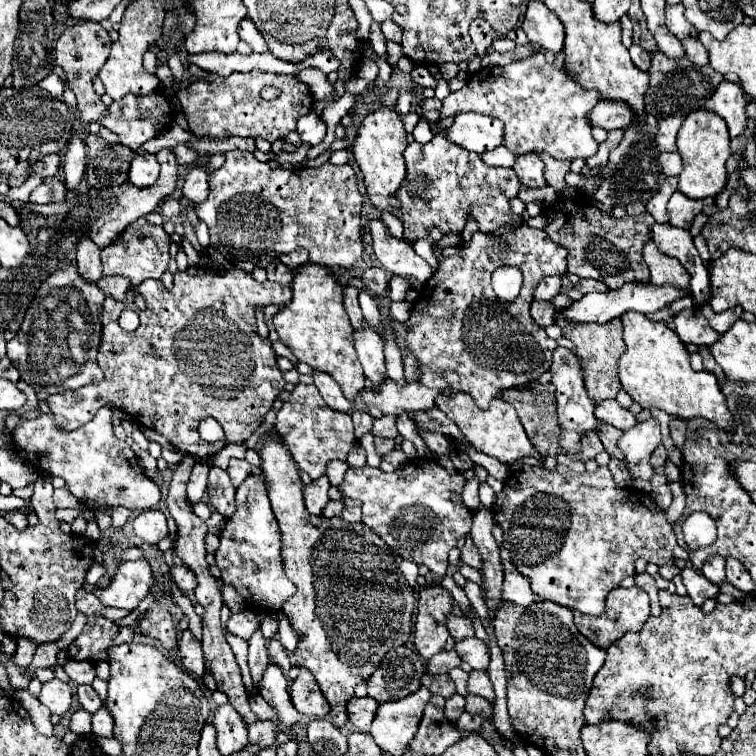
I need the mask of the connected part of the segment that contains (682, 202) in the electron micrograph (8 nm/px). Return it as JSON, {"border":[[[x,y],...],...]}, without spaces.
{"border":[[[673,192],[669,206],[667,206],[669,224],[675,228],[689,230],[695,216],[703,210],[705,204],[707,204],[707,200],[687,200],[687,196],[683,196],[681,192]]]}

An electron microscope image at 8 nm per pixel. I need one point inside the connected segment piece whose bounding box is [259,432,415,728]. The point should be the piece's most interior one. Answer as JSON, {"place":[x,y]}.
{"place":[352,605]}

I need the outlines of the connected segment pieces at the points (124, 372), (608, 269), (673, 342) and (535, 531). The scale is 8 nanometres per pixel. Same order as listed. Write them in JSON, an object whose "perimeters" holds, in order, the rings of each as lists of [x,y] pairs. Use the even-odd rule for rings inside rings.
{"perimeters":[[[[197,266],[197,268],[187,268],[187,270],[183,270],[183,272],[175,272],[175,284],[173,284],[171,290],[167,290],[167,288],[163,286],[161,280],[145,280],[143,284],[139,284],[139,288],[129,288],[129,290],[127,290],[127,296],[125,296],[123,300],[117,300],[117,298],[113,298],[113,296],[107,296],[107,298],[105,298],[105,308],[103,308],[103,314],[101,314],[101,322],[103,322],[101,348],[99,348],[99,354],[97,354],[97,362],[99,362],[99,366],[101,366],[101,370],[103,370],[103,374],[105,374],[105,380],[99,382],[99,384],[93,384],[93,386],[85,386],[85,388],[73,390],[73,392],[59,392],[59,394],[53,394],[47,402],[49,402],[51,412],[55,414],[57,426],[59,426],[61,430],[75,430],[75,428],[83,426],[85,422],[89,422],[101,406],[105,406],[105,404],[111,402],[113,406],[117,406],[117,408],[125,410],[129,416],[133,416],[133,420],[139,422],[141,426],[147,426],[147,428],[151,428],[151,430],[163,434],[163,436],[165,436],[177,450],[181,450],[181,452],[189,452],[189,454],[195,454],[195,456],[209,456],[209,454],[219,452],[219,450],[221,450],[225,444],[229,444],[229,442],[239,442],[239,444],[241,444],[241,442],[247,442],[249,436],[259,428],[263,416],[269,412],[269,408],[273,406],[275,398],[279,396],[279,392],[281,392],[283,386],[285,386],[283,374],[279,372],[277,362],[275,362],[277,356],[275,356],[275,352],[273,352],[273,348],[271,348],[271,342],[269,342],[269,340],[261,340],[261,338],[257,336],[255,308],[263,308],[263,306],[269,306],[269,304],[287,304],[287,302],[291,300],[291,296],[293,296],[293,292],[291,292],[289,286],[275,284],[275,282],[271,282],[271,280],[257,282],[251,274],[247,274],[247,272],[243,272],[241,268],[235,268],[235,266],[229,266],[229,268],[199,268],[199,266]],[[135,292],[141,294],[141,296],[145,298],[147,310],[145,310],[145,312],[137,312],[139,318],[141,318],[141,326],[139,326],[135,332],[125,332],[125,330],[119,326],[119,316],[121,316],[121,312],[123,312],[125,308],[135,310],[135,304],[133,304]],[[207,416],[213,416],[213,418],[219,420],[219,424],[223,426],[223,430],[225,430],[225,440],[223,440],[223,442],[205,442],[205,440],[199,438],[197,426],[199,426],[199,422],[201,422],[203,418],[207,418]]],[[[539,154],[545,162],[545,180],[547,186],[555,188],[557,200],[549,208],[549,218],[543,228],[547,238],[567,248],[569,256],[569,272],[577,274],[579,278],[593,278],[601,280],[609,290],[619,290],[627,282],[649,282],[649,268],[643,260],[643,244],[649,240],[649,226],[655,224],[649,212],[641,216],[623,216],[615,218],[613,214],[599,212],[591,204],[589,198],[581,198],[581,194],[565,182],[565,174],[571,170],[571,160],[555,160],[553,156]],[[631,266],[631,268],[627,268]]],[[[627,312],[621,316],[625,328],[627,350],[619,358],[619,380],[625,392],[643,408],[661,408],[671,416],[689,420],[695,416],[715,422],[721,430],[733,432],[733,416],[727,410],[725,396],[717,378],[711,372],[695,372],[691,368],[691,354],[679,340],[675,330],[665,322],[653,322],[645,314]]],[[[523,466],[523,470],[513,472],[505,480],[503,490],[497,494],[497,500],[493,504],[493,510],[495,510],[495,520],[497,520],[497,524],[503,530],[503,546],[511,552],[511,562],[517,566],[517,570],[521,574],[529,576],[531,590],[539,598],[543,598],[543,600],[551,600],[551,602],[557,602],[557,604],[567,606],[567,608],[577,608],[583,614],[595,614],[595,616],[599,616],[605,610],[605,596],[613,588],[617,588],[619,582],[625,576],[633,576],[635,574],[635,560],[637,558],[643,558],[645,562],[653,562],[657,566],[665,566],[673,558],[689,560],[689,554],[677,544],[677,538],[675,538],[675,532],[673,532],[673,524],[667,520],[665,510],[661,510],[659,506],[655,506],[655,502],[651,500],[651,496],[645,494],[645,492],[635,492],[633,488],[617,488],[617,484],[613,482],[613,476],[611,476],[611,472],[609,472],[607,466],[597,468],[595,472],[583,472],[583,474],[577,474],[571,468],[567,468],[567,466],[557,466],[553,470],[547,470],[543,466]]]]}

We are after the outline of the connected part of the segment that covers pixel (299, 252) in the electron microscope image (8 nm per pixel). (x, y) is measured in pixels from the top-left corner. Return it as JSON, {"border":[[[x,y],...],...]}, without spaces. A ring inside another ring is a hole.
{"border":[[[297,248],[295,252],[291,254],[283,254],[281,256],[281,262],[285,262],[291,270],[297,270],[299,266],[303,266],[305,262],[309,262],[309,252],[305,248]]]}

